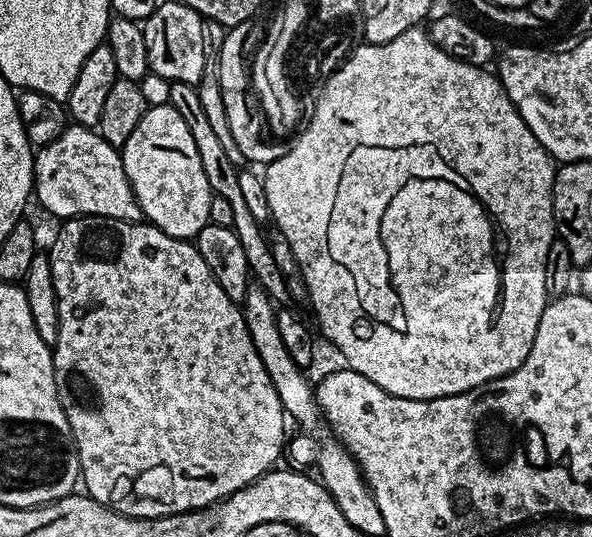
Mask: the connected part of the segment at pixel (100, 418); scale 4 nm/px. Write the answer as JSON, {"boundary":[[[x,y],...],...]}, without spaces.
{"boundary":[[[123,221],[118,227],[117,242],[123,251],[123,259],[119,259],[119,263],[99,263],[99,267],[75,267],[75,263],[67,263],[67,255],[49,255],[59,314],[59,332],[57,341],[53,345],[55,381],[67,381],[65,375],[61,377],[61,373],[67,371],[69,367],[71,369],[87,367],[87,371],[83,373],[95,379],[101,395],[101,401],[97,397],[85,397],[83,383],[77,383],[81,381],[77,373],[75,373],[75,383],[67,383],[69,385],[67,391],[65,387],[59,391],[63,412],[69,421],[71,435],[75,438],[75,452],[79,454],[81,483],[82,486],[87,486],[84,487],[86,494],[92,499],[106,503],[108,507],[114,507],[123,515],[152,519],[182,511],[196,511],[219,499],[224,499],[227,495],[237,493],[237,489],[249,485],[266,471],[272,470],[278,464],[275,462],[283,451],[283,438],[287,435],[288,420],[285,418],[283,402],[279,400],[277,389],[273,389],[273,381],[249,337],[249,329],[240,304],[225,297],[225,289],[221,289],[221,285],[217,285],[217,277],[209,273],[209,265],[205,265],[205,257],[201,257],[194,242],[175,239],[171,235],[166,235],[154,223],[146,221]]]}

